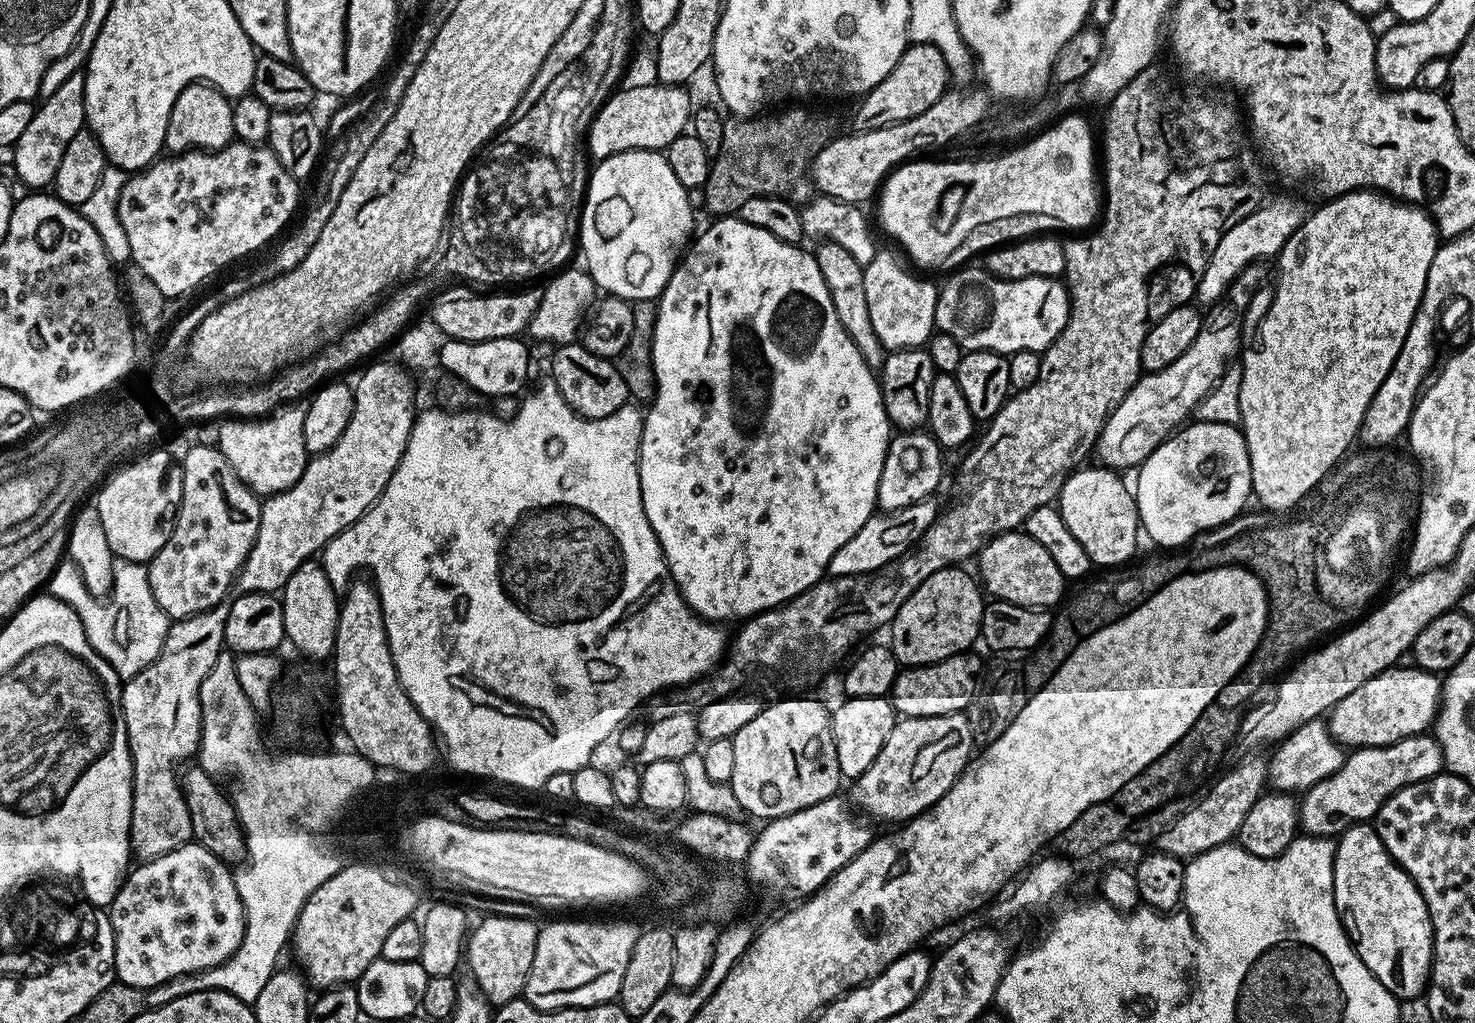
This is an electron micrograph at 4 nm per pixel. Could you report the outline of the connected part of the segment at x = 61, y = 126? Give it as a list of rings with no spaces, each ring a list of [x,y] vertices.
[[[84,72],[71,75],[67,82],[51,98],[40,100],[30,126],[26,126],[22,138],[10,150],[12,168],[16,176],[28,190],[44,190],[55,181],[58,165],[62,163],[62,153],[74,138],[85,127],[84,123]]]

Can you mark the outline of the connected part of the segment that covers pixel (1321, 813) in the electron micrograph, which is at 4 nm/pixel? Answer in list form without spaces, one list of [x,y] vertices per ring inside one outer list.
[[[1432,734],[1408,736],[1381,748],[1349,751],[1338,771],[1303,793],[1299,801],[1300,828],[1309,836],[1339,837],[1347,828],[1371,821],[1399,788],[1439,776],[1443,768],[1444,755]]]

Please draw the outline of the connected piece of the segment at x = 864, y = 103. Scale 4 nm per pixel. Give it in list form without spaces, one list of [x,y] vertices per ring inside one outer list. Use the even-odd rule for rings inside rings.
[[[909,43],[902,58],[898,58],[898,66],[894,66],[894,70],[890,70],[890,74],[886,74],[886,78],[882,78],[882,82],[857,103],[860,105],[852,116],[851,127],[858,132],[869,132],[918,118],[918,114],[926,114],[926,110],[930,110],[930,106],[934,106],[949,88],[950,77],[942,50],[929,44]]]

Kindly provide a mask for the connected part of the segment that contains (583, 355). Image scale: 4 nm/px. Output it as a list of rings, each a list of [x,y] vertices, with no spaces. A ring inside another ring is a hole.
[[[580,342],[559,345],[553,352],[556,353],[552,356],[550,378],[576,415],[586,420],[601,420],[629,403],[626,382],[622,382],[622,374],[618,374],[615,363],[609,357],[594,354]]]

